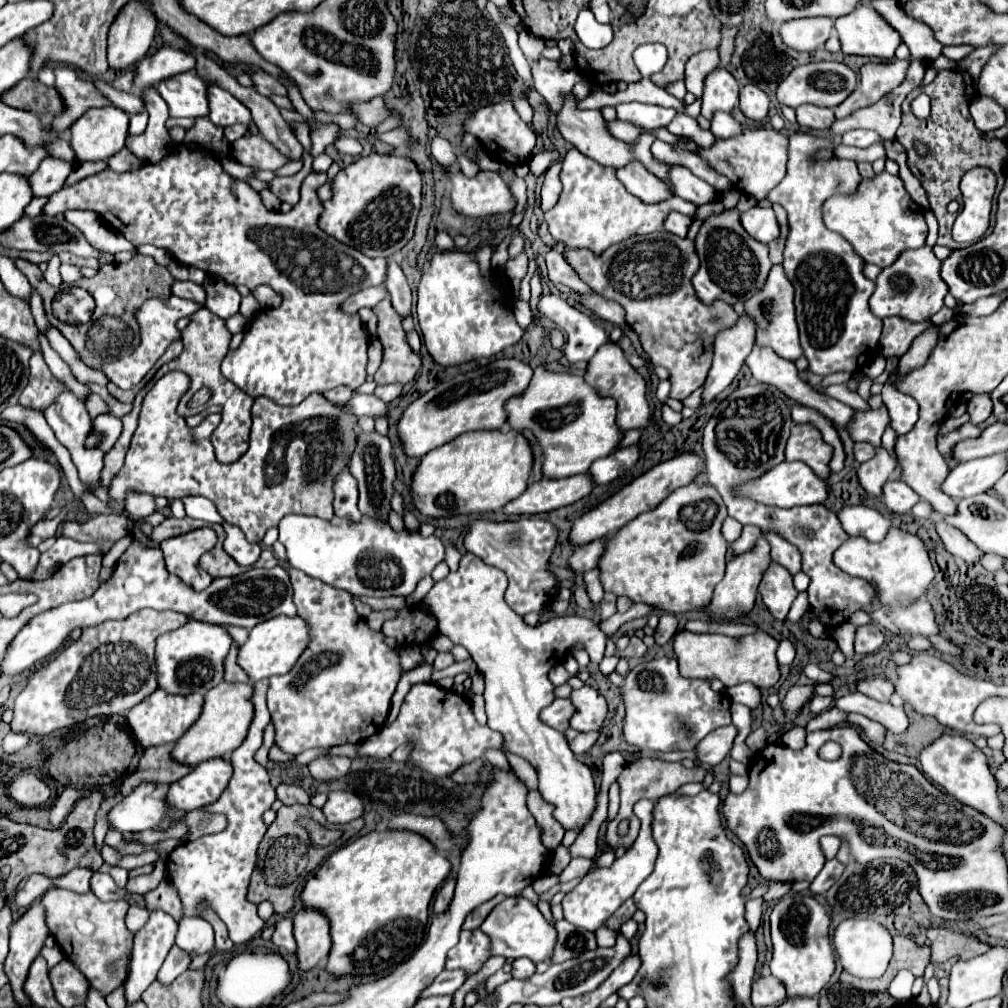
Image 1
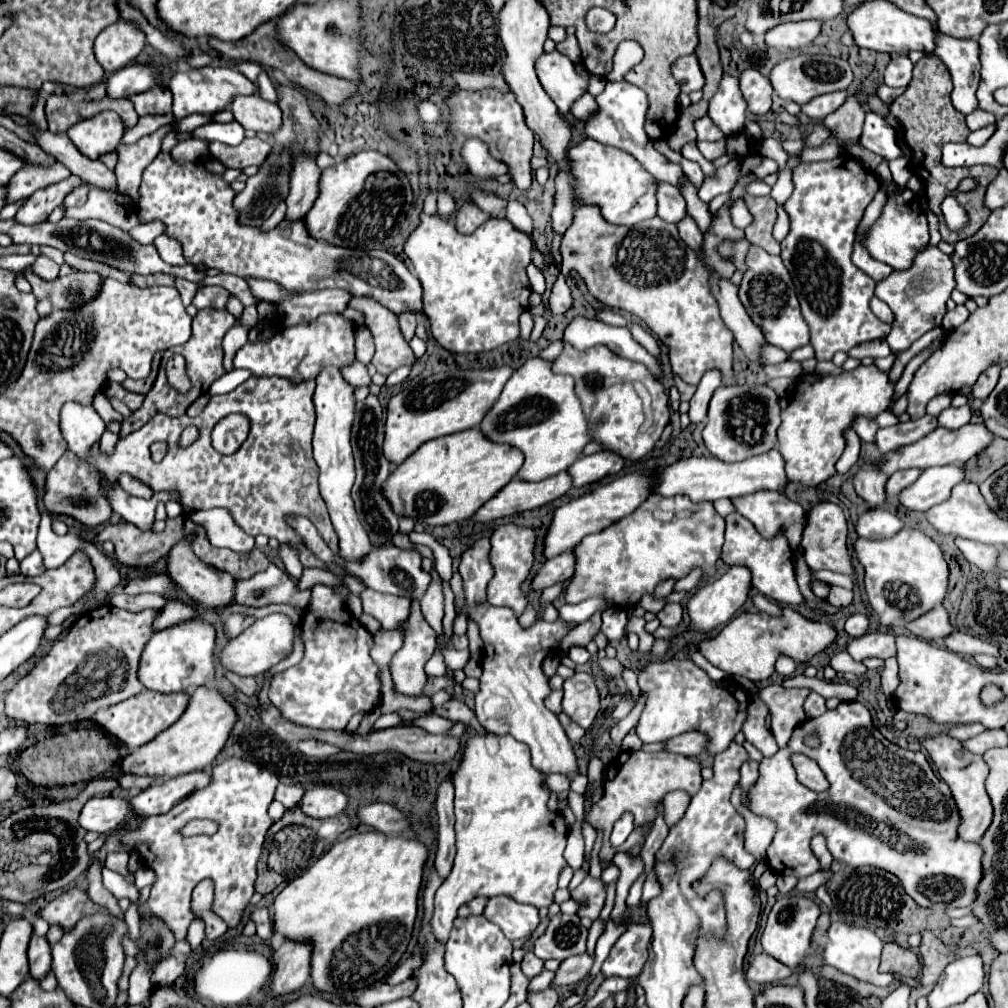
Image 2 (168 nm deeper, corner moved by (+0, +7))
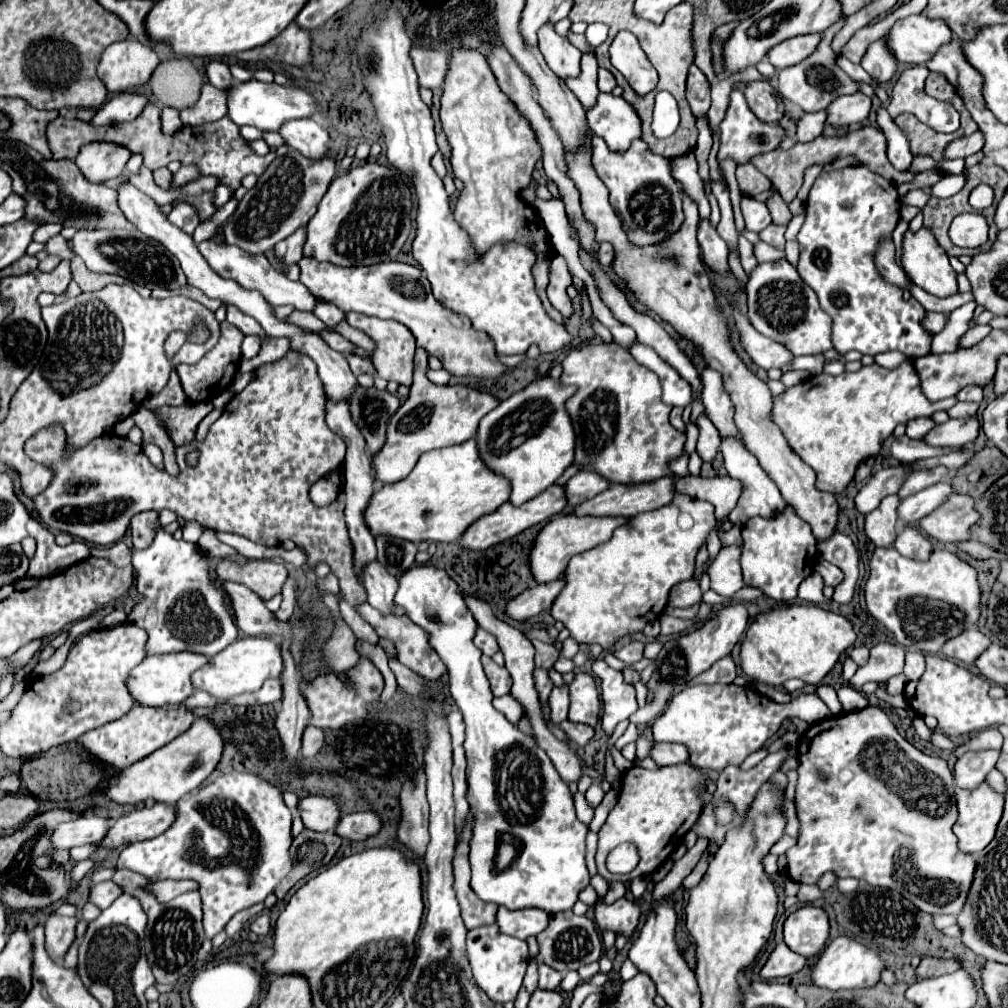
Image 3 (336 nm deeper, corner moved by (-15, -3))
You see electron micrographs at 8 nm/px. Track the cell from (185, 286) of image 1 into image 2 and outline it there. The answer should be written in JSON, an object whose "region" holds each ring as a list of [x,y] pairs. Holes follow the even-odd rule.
{"region":[[[200,287],[196,291],[196,295],[192,297],[192,305],[196,309],[204,309],[204,307],[212,307],[212,309],[224,309],[224,301],[228,299],[228,291],[222,287]]]}

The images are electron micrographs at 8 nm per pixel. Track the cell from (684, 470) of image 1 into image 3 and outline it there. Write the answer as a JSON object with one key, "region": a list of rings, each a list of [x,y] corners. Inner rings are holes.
{"region":[[[557,515],[553,517],[535,537],[535,543],[531,547],[531,553],[529,553],[529,569],[531,569],[531,575],[537,583],[549,583],[549,581],[555,581],[559,579],[559,575],[563,573],[563,569],[567,567],[569,559],[577,553],[583,553],[583,551],[589,551],[593,549],[595,545],[601,545],[603,541],[611,539],[613,535],[613,529],[617,525],[623,525],[627,523],[629,519],[625,517],[615,517],[615,519],[575,519],[571,515]]]}

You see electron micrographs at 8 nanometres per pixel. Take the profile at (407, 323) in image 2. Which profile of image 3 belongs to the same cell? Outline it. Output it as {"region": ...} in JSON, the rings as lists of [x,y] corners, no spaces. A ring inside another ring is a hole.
{"region":[[[417,349],[411,393],[397,409],[397,413],[389,419],[387,439],[381,451],[371,457],[371,469],[375,473],[375,481],[383,485],[401,481],[405,475],[409,475],[423,453],[451,447],[475,437],[481,417],[499,405],[495,397],[479,393],[477,389],[465,385],[435,385],[425,377],[427,369],[429,369],[427,353],[423,349]]]}

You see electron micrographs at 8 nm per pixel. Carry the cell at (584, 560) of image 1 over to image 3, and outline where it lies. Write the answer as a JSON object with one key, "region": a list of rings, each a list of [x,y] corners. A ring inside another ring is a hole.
{"region":[[[557,579],[547,585],[537,585],[533,589],[527,589],[521,595],[507,601],[505,615],[513,621],[527,621],[529,617],[549,609],[551,601],[555,599],[555,595],[559,595],[561,587],[563,587],[563,581]]]}

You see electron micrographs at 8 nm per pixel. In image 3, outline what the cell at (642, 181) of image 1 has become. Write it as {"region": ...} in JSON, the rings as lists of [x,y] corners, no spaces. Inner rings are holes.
{"region":[[[709,221],[699,223],[697,241],[703,253],[703,263],[717,275],[723,275],[723,277],[731,275],[731,267],[727,263],[727,257],[729,257],[727,243],[717,235],[717,229],[711,227]]]}

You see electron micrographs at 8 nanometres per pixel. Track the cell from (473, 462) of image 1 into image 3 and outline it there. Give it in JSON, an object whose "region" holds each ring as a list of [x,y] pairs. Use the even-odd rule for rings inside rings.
{"region":[[[469,439],[421,455],[415,469],[405,479],[375,491],[365,511],[365,523],[375,537],[385,535],[411,543],[453,543],[475,519],[493,513],[507,499],[507,479],[499,479],[499,475],[483,467],[475,439]]]}

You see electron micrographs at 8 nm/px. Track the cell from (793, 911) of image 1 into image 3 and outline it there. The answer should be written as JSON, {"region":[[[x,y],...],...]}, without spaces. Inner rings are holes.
{"region":[[[805,905],[793,911],[785,921],[785,943],[803,957],[815,957],[823,951],[829,937],[829,919],[821,907]]]}

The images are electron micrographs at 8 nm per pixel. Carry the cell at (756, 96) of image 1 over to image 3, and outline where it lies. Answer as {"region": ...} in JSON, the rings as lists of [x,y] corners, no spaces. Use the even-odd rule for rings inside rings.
{"region":[[[751,81],[745,85],[743,91],[749,109],[767,123],[777,123],[783,117],[783,103],[777,97],[775,89],[767,81]]]}

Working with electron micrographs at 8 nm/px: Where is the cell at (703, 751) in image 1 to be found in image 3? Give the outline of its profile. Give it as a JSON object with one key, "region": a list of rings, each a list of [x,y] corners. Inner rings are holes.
{"region":[[[653,743],[649,757],[657,763],[657,765],[677,765],[687,761],[687,747],[679,745],[679,743]]]}

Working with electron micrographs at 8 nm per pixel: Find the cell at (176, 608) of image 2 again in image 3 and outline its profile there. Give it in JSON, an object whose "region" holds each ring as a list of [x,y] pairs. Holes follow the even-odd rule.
{"region":[[[159,529],[147,549],[131,553],[131,563],[137,573],[141,599],[127,613],[127,623],[147,631],[147,655],[189,651],[213,657],[239,637],[227,605],[227,593],[221,583],[211,577],[211,565],[197,544],[176,540],[172,534]]]}

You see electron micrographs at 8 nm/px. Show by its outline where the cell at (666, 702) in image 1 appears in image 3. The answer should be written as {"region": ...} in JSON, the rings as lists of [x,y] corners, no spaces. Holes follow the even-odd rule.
{"region":[[[689,685],[677,693],[665,713],[653,723],[653,739],[683,743],[689,749],[689,763],[697,769],[721,771],[727,765],[739,767],[747,755],[761,749],[773,737],[785,717],[799,717],[817,723],[831,717],[831,711],[817,695],[799,695],[789,703],[775,703],[749,687],[729,685]]]}

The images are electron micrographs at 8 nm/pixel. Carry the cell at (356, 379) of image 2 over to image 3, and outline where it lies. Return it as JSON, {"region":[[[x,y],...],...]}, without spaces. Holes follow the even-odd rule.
{"region":[[[347,353],[345,357],[347,357],[347,363],[349,363],[355,377],[361,375],[361,373],[369,373],[369,375],[375,373],[375,367],[373,367],[373,363],[369,359],[363,359],[363,357],[355,355],[355,353]]]}

